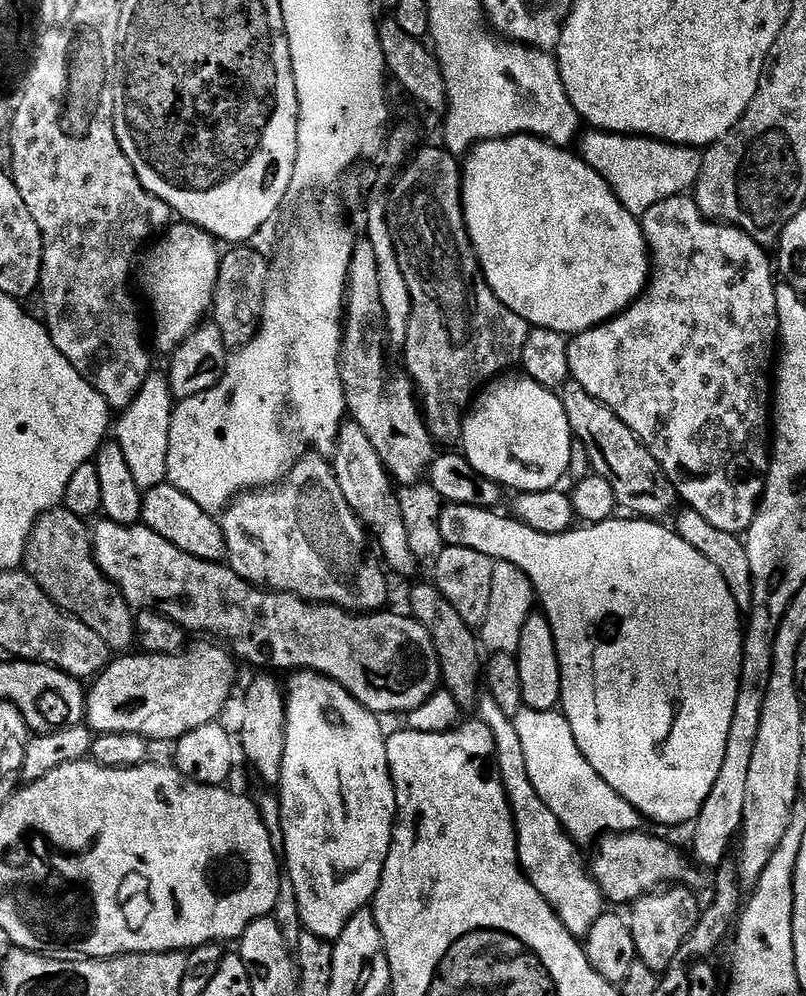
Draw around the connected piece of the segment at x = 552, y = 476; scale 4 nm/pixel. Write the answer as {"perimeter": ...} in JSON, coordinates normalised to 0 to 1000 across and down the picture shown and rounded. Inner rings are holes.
{"perimeter":[[[622,376],[594,391],[576,420],[573,457],[593,476],[618,484],[627,491],[640,490],[641,495],[676,494],[690,490],[694,482],[705,478],[707,448],[712,441],[707,420],[702,420],[700,406],[686,391],[663,384],[656,378],[635,377],[640,376]]]}

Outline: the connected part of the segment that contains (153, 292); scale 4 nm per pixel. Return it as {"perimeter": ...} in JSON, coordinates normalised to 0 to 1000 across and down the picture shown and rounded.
{"perimeter":[[[218,223],[177,254],[179,293],[189,304],[196,352],[217,353],[230,338],[259,316],[275,256],[274,250],[268,248],[269,242],[261,234],[232,223]]]}

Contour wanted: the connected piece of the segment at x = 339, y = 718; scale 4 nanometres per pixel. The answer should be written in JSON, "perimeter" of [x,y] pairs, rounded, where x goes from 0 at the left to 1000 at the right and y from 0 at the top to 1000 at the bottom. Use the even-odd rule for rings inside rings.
{"perimeter":[[[364,674],[355,683],[355,698],[352,712],[355,713],[355,727],[352,729],[352,760],[345,780],[345,800],[349,809],[350,836],[354,838],[354,853],[350,867],[355,872],[355,883],[365,886],[365,898],[370,902],[373,929],[381,935],[395,938],[395,942],[416,946],[424,934],[429,934],[429,926],[439,922],[439,918],[455,913],[460,905],[467,903],[467,895],[471,889],[471,880],[476,877],[481,854],[486,848],[486,829],[491,826],[491,798],[489,785],[481,768],[481,745],[479,735],[471,732],[473,720],[460,715],[449,705],[444,705],[434,698],[419,684],[393,675]]]}

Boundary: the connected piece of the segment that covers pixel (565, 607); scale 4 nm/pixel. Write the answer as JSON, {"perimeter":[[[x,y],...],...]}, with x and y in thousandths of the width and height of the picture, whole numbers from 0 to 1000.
{"perimeter":[[[556,506],[547,509],[546,535],[548,536],[552,547],[558,550],[593,552],[593,556],[603,556],[613,564],[633,564],[638,568],[643,568],[643,572],[648,572],[653,576],[653,580],[658,580],[664,601],[667,603],[669,609],[670,606],[675,609],[671,610],[672,616],[682,624],[682,633],[687,637],[687,649],[692,657],[692,669],[695,670],[695,680],[697,681],[694,710],[697,712],[700,720],[707,725],[707,733],[712,733],[712,745],[717,745],[717,753],[722,753],[727,765],[732,765],[732,769],[737,769],[737,773],[744,778],[747,785],[752,785],[752,789],[757,789],[757,793],[762,793],[768,799],[777,801],[777,805],[782,805],[782,809],[788,815],[793,815],[800,824],[810,823],[814,827],[857,828],[866,816],[871,813],[876,801],[881,799],[881,793],[886,791],[886,785],[891,783],[891,776],[896,773],[896,764],[901,761],[901,741],[906,741],[906,725],[911,721],[911,705],[916,705],[916,693],[918,692],[921,653],[923,652],[921,612],[911,604],[911,596],[906,596],[906,588],[901,588],[901,580],[896,580],[896,576],[891,576],[891,568],[886,568],[886,564],[880,564],[877,560],[871,560],[871,556],[866,556],[866,552],[861,552],[861,548],[856,548],[856,544],[847,542],[833,529],[823,530],[819,527],[823,525],[815,524],[809,520],[774,520],[779,522],[758,520],[747,523],[744,526],[715,528],[697,536],[672,536],[667,532],[658,532],[658,528],[645,525],[644,522],[636,520],[634,517],[627,516],[627,518],[619,518],[620,516],[619,513],[609,510],[594,510],[593,508],[583,508],[582,506]]]}

